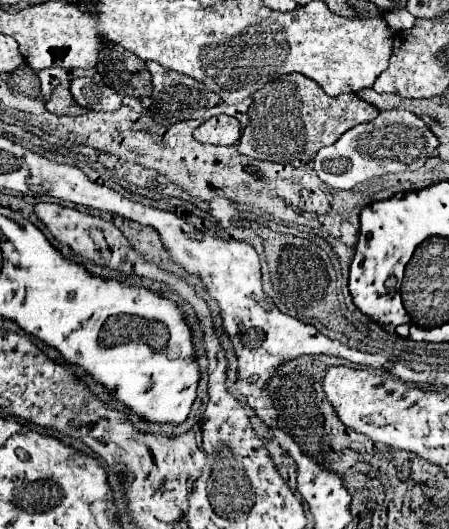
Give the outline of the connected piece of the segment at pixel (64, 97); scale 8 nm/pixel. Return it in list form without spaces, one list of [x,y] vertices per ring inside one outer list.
[[[66,80],[66,82],[62,82],[62,84],[58,84],[58,86],[54,88],[50,100],[46,102],[48,112],[52,112],[52,114],[68,114],[68,116],[72,116],[72,114],[78,116],[78,114],[86,112],[82,106],[78,106],[78,104],[74,102],[68,86],[70,86],[70,82]]]

